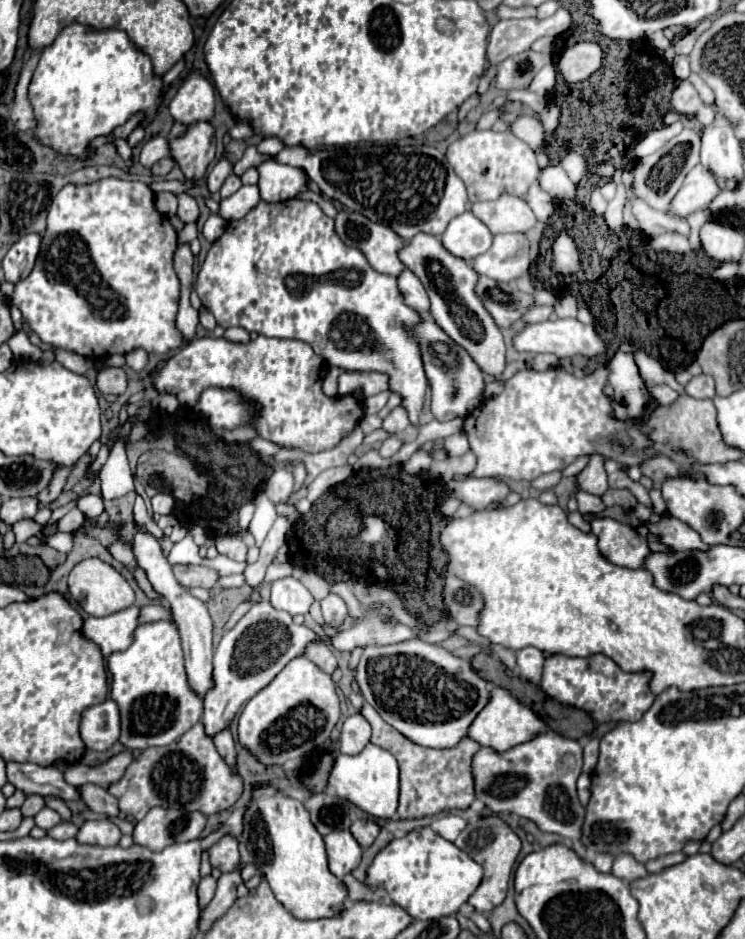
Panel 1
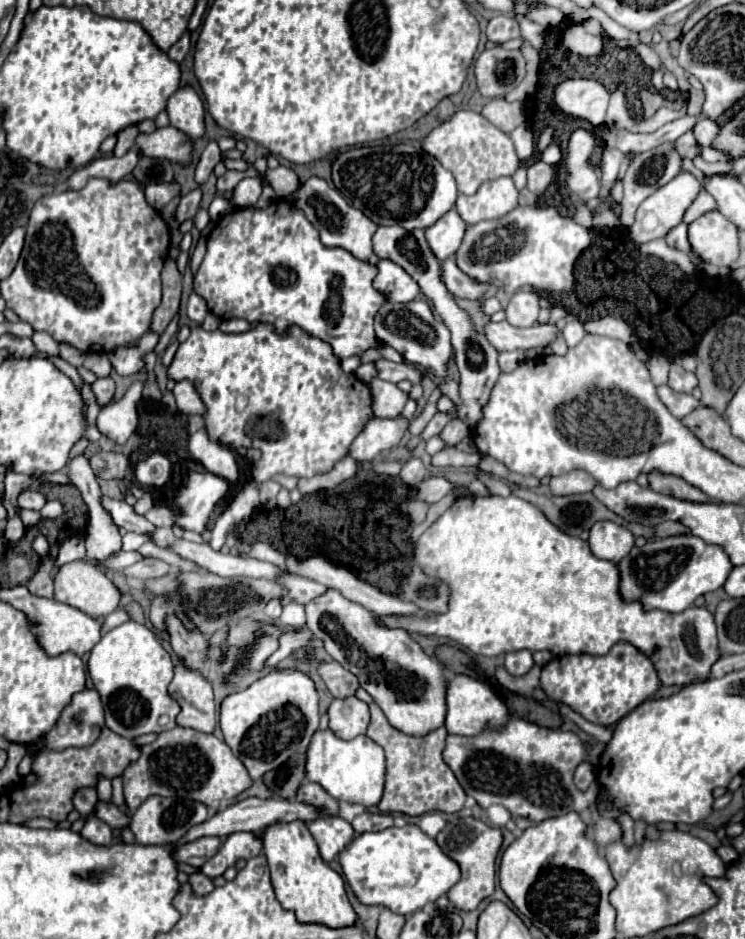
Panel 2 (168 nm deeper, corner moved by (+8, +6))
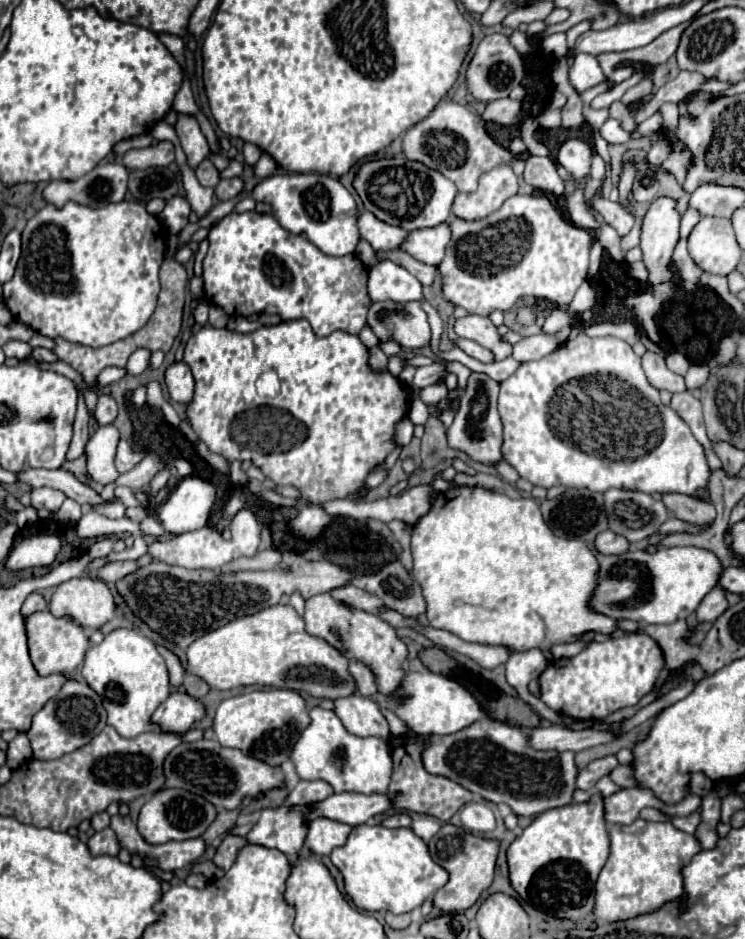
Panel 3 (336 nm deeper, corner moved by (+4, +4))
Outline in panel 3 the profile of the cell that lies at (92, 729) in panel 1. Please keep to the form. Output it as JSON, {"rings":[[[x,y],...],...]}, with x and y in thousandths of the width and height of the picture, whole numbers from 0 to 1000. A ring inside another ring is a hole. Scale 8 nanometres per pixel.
{"rings":[[[90,724],[85,733],[66,743],[66,748],[44,763],[44,771],[36,777],[36,786],[42,788],[44,807],[50,809],[74,809],[82,807],[111,792],[117,792],[125,784],[130,784],[144,771],[144,758],[136,750],[130,737],[125,737],[114,726]]]}

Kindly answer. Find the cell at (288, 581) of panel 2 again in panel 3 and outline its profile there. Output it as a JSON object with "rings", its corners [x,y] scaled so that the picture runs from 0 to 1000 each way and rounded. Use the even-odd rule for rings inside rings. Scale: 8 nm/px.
{"rings":[[[460,624],[460,626],[450,626],[444,630],[447,637],[474,645],[474,647],[482,647],[482,650],[490,650],[490,652],[498,652],[498,654],[509,654],[511,647],[517,645],[511,637],[485,628],[485,626],[477,626],[477,624]]]}

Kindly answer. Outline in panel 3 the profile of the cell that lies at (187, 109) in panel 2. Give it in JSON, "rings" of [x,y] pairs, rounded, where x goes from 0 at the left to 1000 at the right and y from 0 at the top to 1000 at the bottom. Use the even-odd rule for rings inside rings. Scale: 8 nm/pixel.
{"rings":[[[240,124],[235,132],[235,141],[240,145],[243,158],[251,166],[251,175],[256,179],[264,179],[278,166],[281,166],[281,153],[275,145],[267,138],[267,132],[259,124]]]}

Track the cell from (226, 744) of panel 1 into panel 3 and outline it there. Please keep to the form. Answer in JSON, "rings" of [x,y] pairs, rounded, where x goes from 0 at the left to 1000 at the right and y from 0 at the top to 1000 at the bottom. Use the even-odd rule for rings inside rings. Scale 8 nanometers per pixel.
{"rings":[[[232,737],[203,763],[203,769],[216,780],[248,780],[259,769],[275,763],[272,750],[251,739]]]}

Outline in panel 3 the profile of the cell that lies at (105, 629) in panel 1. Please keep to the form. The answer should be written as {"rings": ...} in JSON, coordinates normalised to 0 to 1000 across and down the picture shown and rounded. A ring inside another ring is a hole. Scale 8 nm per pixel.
{"rings":[[[66,650],[47,652],[36,658],[36,679],[39,679],[39,699],[44,705],[44,711],[52,720],[68,720],[68,718],[95,718],[109,705],[122,688],[117,673],[98,665],[95,658],[74,658]]]}

